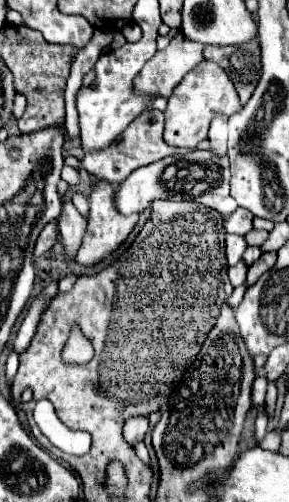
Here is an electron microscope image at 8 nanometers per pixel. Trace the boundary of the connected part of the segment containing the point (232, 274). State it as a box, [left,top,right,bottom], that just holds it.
[228,261,246,287]

